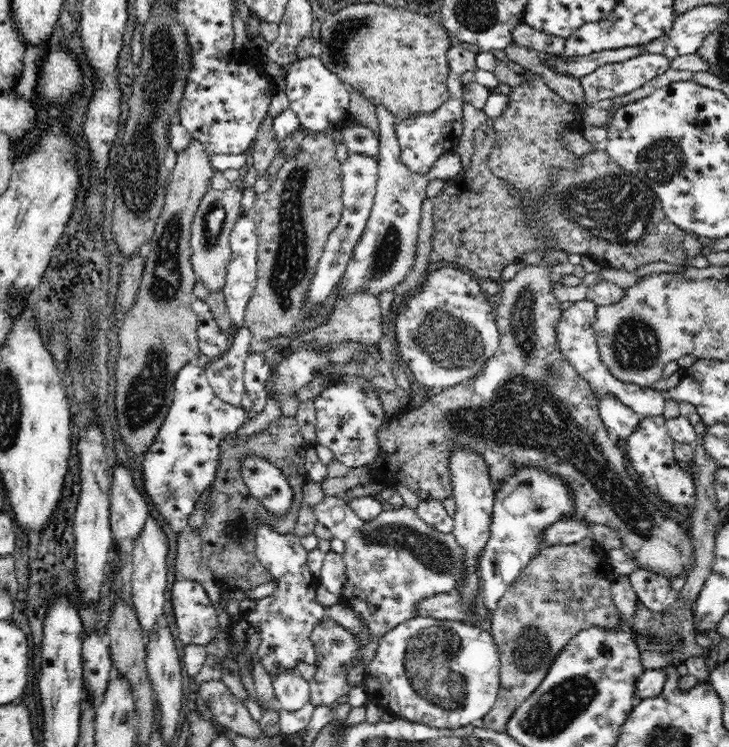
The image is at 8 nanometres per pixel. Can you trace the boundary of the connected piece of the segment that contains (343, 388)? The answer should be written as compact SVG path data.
M355 384L332 385L314 400L317 444L330 449L335 459L346 467L361 468L374 462L379 452L377 430L386 422L385 412L375 392Z

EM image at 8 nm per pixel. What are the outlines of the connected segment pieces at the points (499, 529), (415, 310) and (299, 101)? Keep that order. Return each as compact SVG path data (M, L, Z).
M529 465L509 477L498 489L494 500L490 539L479 558L481 602L484 611L494 612L510 584L542 548L542 532L547 526L568 518L574 510L574 492L558 474L546 473Z
M452 268L428 273L426 279L414 292L415 296L409 296L405 304L397 308L396 321L391 325L392 336L396 359L405 367L411 380L433 390L441 390L474 378L496 352L500 337L494 318L494 305L488 301L488 296L482 290L480 279Z
M320 57L300 59L288 68L284 76L289 108L298 115L302 129L317 133L328 127L341 129L348 124L352 118L349 114L349 89L338 76L326 68Z

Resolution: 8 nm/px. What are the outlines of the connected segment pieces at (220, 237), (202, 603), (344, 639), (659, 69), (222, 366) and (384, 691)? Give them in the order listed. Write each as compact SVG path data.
M209 188L200 200L191 228L190 262L197 280L211 292L223 290L228 264L231 262L230 233L240 210L241 193L238 190L218 191Z
M181 577L171 588L177 639L184 645L210 644L218 632L219 615L206 589L198 581Z
M325 619L322 623L314 626L312 630L312 643L316 649L316 674L314 678L309 680L310 703L315 707L329 706L334 704L340 696L348 694L352 686L346 680L347 668L359 656L362 646L359 646L359 638L352 634L349 630L342 628L338 623L334 623L332 619Z
M644 54L625 62L599 67L593 76L581 78L585 104L596 106L600 100L630 94L648 80L672 69L671 61L662 54Z
M240 327L231 335L232 343L228 350L205 368L215 395L232 406L241 406L245 392L245 360L249 355L248 347L253 337L248 327Z
M416 616L380 637L362 687L368 702L396 718L456 730L492 710L500 690L500 664L497 644L488 631L463 622Z

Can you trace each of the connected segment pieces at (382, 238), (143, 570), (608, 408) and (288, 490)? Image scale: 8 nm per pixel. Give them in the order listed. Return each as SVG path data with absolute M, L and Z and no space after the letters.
M381 104L376 106L379 122L378 182L375 199L366 228L353 250L353 255L346 265L345 274L339 280L337 298L367 292L380 296L382 292L393 291L402 280L412 272L416 262L416 244L420 234L420 208L426 197L426 186L430 180L450 179L462 171L460 155L456 152L442 154L432 168L425 174L414 173L402 163L401 150L395 134L394 124L397 119Z
M149 516L146 519L144 530L138 536L133 550L132 576L130 580L130 588L132 588L133 608L137 613L144 636L148 636L153 631L154 625L158 622L158 618L164 614L164 603L166 598L166 586L168 582L168 566L166 565L166 556L168 556L169 544L166 534L162 531L162 526Z
M614 396L597 398L599 416L612 436L618 440L627 440L634 428L642 422L642 417L631 408L622 404Z
M246 456L240 462L248 491L263 505L266 513L272 513L278 518L288 514L294 502L294 491L284 474L260 456Z

